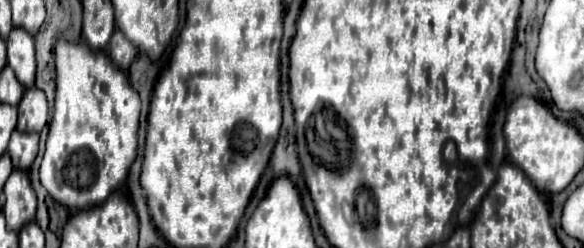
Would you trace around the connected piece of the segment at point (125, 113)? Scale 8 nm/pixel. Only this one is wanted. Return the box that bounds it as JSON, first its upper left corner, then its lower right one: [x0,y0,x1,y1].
[41,39,139,211]

